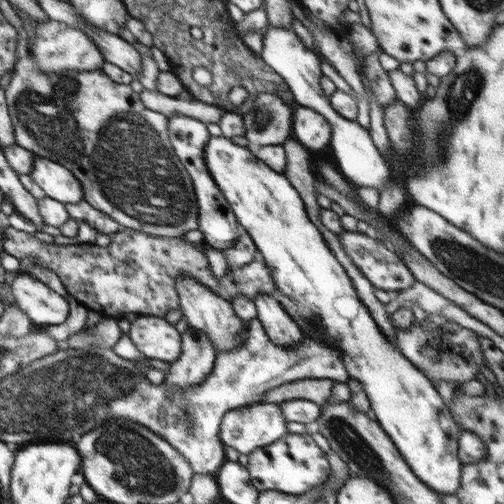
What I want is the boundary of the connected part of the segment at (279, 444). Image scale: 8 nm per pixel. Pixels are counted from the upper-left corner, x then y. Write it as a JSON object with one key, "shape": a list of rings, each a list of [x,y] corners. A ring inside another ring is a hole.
{"shape":[[[309,432],[301,435],[286,433],[280,440],[253,450],[248,458],[249,461],[245,467],[248,469],[254,488],[259,492],[277,490],[281,493],[300,495],[308,492],[311,488],[319,486],[319,484],[323,484],[331,474],[331,466],[326,454],[318,447]]]}

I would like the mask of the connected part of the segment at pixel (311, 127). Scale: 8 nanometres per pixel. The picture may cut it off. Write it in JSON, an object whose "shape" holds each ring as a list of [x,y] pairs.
{"shape":[[[294,105],[294,130],[292,136],[302,143],[310,152],[322,150],[330,142],[331,124],[310,107]]]}

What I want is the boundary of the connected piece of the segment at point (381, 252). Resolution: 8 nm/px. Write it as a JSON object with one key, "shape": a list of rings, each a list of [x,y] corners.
{"shape":[[[342,231],[338,238],[351,261],[376,288],[399,291],[416,282],[415,275],[398,253],[375,236]]]}

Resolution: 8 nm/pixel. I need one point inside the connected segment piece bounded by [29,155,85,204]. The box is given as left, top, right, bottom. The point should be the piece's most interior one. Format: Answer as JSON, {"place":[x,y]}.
{"place":[59,183]}

